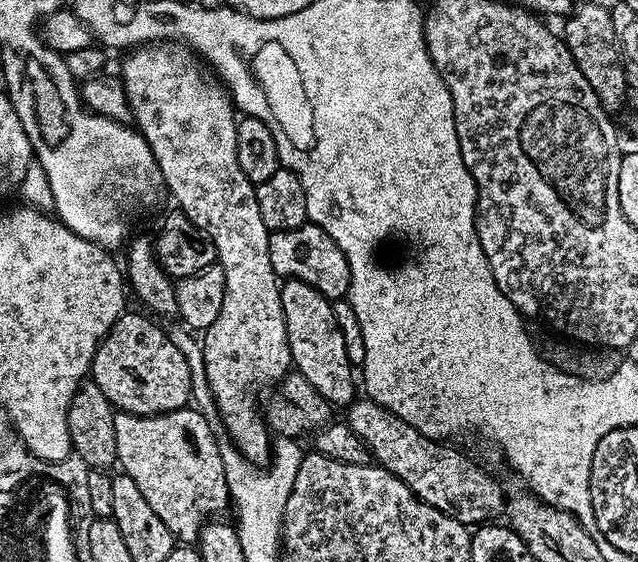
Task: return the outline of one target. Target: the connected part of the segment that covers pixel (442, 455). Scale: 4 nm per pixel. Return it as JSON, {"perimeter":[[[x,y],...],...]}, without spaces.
{"perimeter":[[[368,398],[354,399],[353,403],[348,405],[347,412],[349,412],[349,416],[347,416],[348,426],[369,449],[372,459],[380,467],[386,468],[391,474],[395,474],[395,478],[402,480],[420,500],[435,506],[435,510],[455,518],[459,523],[466,526],[481,526],[497,518],[500,512],[502,515],[507,504],[507,492],[501,489],[500,482],[491,473],[484,472],[471,457],[464,456],[457,448],[452,448],[449,445],[452,443],[433,440],[429,436],[424,436],[422,432],[415,430],[415,426],[403,422],[403,418],[391,414],[391,410],[379,406],[374,400]]]}

